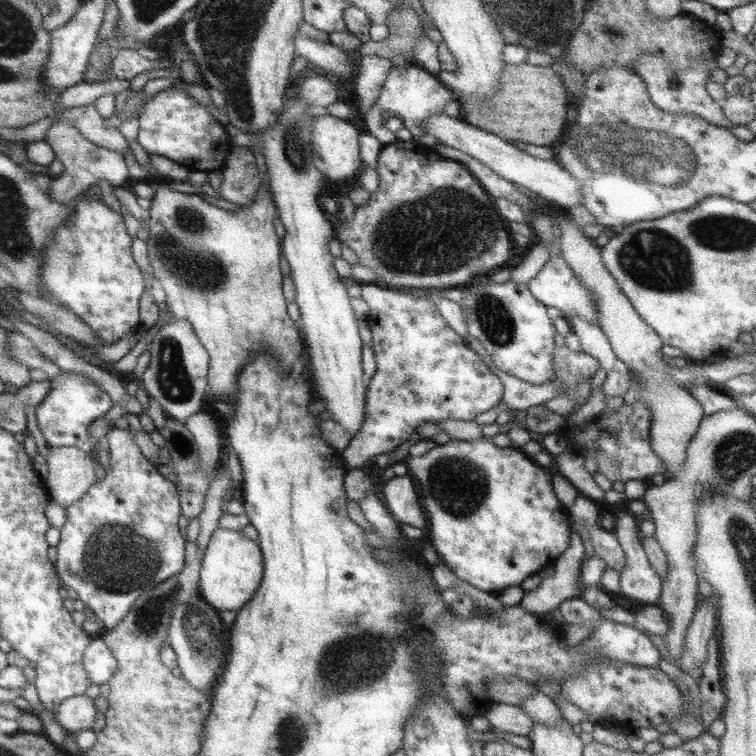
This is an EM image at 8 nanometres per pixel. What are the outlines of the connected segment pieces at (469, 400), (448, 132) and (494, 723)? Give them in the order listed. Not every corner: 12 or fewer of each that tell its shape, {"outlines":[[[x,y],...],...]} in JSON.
{"outlines":[[[376,284],[375,372],[347,470],[503,385],[435,302]],[[445,113],[425,134],[497,176],[565,208],[581,184],[554,158],[539,159]],[[491,703],[483,715],[492,730],[528,736],[531,718],[518,706]]]}

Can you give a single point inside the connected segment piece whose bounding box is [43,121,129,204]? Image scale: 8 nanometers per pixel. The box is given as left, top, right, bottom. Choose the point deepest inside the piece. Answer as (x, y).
(84, 164)

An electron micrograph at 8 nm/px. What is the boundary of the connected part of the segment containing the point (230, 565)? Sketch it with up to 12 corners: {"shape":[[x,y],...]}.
{"shape":[[217,527],[203,552],[199,595],[238,611],[261,583],[259,546]]}

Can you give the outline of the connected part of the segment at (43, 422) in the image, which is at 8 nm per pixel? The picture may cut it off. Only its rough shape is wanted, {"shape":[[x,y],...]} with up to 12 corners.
{"shape":[[77,372],[49,379],[36,405],[50,447],[93,452],[88,427],[114,404]]}

